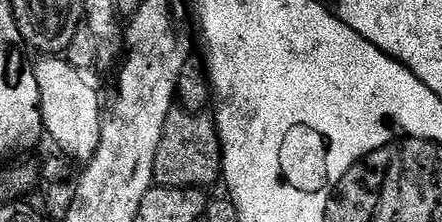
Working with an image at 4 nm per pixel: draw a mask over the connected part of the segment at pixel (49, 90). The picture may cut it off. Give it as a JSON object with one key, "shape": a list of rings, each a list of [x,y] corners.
{"shape":[[[45,56],[38,66],[32,67],[39,84],[41,120],[44,133],[58,146],[64,157],[77,164],[87,164],[99,148],[99,136],[103,121],[101,98],[85,83],[86,75],[61,56]]]}

